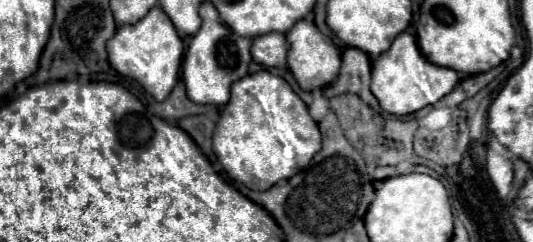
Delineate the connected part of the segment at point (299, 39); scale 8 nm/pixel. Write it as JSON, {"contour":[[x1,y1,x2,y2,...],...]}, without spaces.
{"contour":[[300,20,292,30,286,34,288,43,287,66,294,74,296,82,300,84,302,90,314,90,314,88,324,88,328,86,340,70,340,50,332,42,332,38,324,36,312,20]]}

